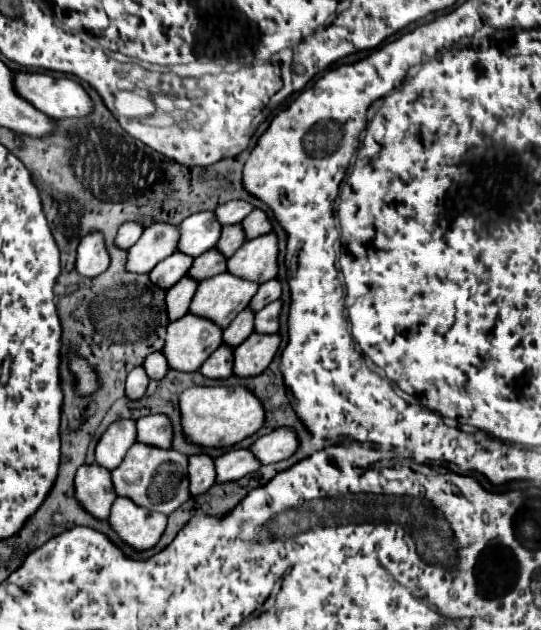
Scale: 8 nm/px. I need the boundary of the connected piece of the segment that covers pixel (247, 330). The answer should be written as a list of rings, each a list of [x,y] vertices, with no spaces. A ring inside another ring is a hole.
[[[248,308],[242,310],[242,312],[232,320],[232,324],[224,330],[222,342],[224,342],[226,346],[230,346],[230,348],[240,346],[240,344],[252,334],[252,316],[254,316],[254,312],[248,312]]]

